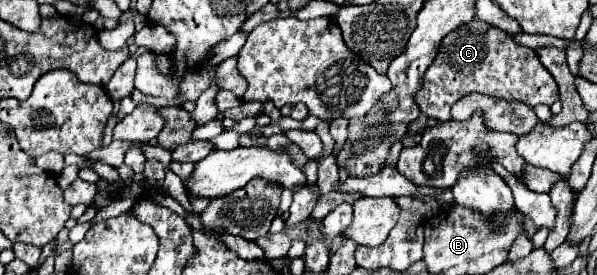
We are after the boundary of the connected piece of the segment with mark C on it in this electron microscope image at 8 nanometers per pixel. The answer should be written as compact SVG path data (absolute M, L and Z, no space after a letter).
M473 19L449 33L441 43L437 59L423 77L421 93L415 97L419 109L431 119L447 121L451 119L451 105L471 91L503 99L517 99L529 107L539 103L553 105L559 99L557 83L553 81L553 75L541 65L537 51L517 45L511 37L505 35L505 31L493 25L485 25L485 21L479 19Z

